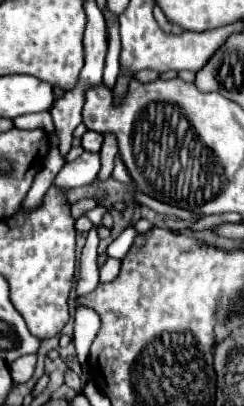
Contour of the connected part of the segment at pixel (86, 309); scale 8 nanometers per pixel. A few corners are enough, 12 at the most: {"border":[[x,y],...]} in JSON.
{"border":[[89,305],[75,313],[75,349],[81,363],[101,327]]}

